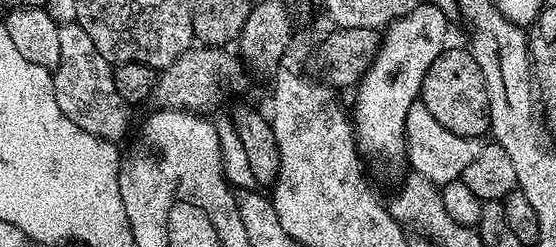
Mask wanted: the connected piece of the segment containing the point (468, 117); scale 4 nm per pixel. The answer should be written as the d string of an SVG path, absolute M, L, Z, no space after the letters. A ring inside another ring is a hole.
M446 47L445 51L431 62L431 70L423 78L423 86L419 97L420 103L431 110L431 118L439 122L451 134L460 136L484 137L491 128L491 102L487 98L487 86L483 82L483 70L479 70L479 62L475 62L472 51L468 47Z

